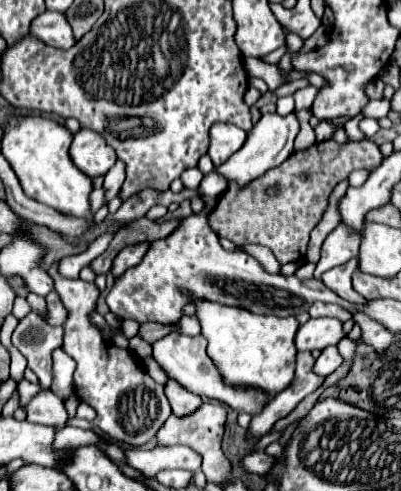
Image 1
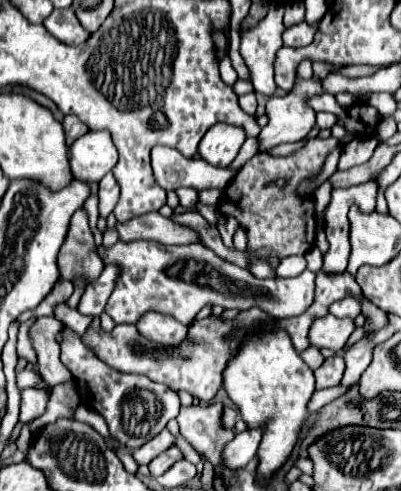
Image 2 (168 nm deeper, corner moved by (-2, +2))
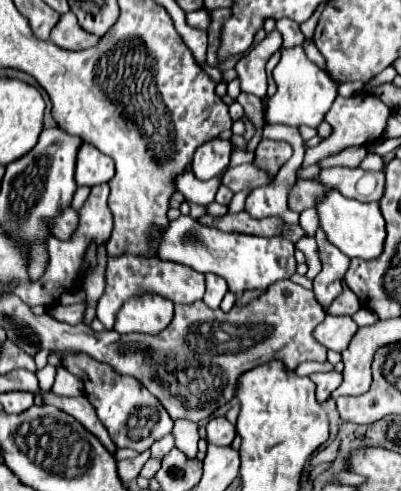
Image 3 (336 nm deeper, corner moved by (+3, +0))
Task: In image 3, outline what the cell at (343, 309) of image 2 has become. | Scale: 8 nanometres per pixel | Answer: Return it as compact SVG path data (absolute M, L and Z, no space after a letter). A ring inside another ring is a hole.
M346 287L346 289L342 291L342 295L338 295L338 297L332 301L332 305L328 307L328 313L330 313L330 315L354 315L358 309L360 309L358 297Z

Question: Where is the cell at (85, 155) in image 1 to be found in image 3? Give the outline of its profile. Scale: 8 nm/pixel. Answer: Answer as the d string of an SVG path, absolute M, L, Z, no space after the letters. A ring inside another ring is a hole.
M82 143L76 161L76 183L94 187L110 181L114 175L114 161L90 143Z

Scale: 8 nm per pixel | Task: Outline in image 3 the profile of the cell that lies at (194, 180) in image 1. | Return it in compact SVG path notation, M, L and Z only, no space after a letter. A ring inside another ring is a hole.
M184 169L172 179L172 185L176 191L180 191L186 201L198 203L198 205L207 206L215 200L216 191L220 187L220 177L212 177L208 181L200 181L194 177L190 169Z

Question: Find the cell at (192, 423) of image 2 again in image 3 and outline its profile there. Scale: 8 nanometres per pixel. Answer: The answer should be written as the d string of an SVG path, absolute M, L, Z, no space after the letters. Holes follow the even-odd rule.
M214 417L206 425L206 441L212 445L230 445L234 441L236 429L226 421L226 417Z

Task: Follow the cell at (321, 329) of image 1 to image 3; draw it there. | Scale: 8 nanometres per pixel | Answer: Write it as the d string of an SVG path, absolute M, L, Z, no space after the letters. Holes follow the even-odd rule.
M328 315L316 329L314 339L322 343L326 349L332 351L344 351L350 345L350 339L356 335L358 325L352 321L352 317L332 317Z

